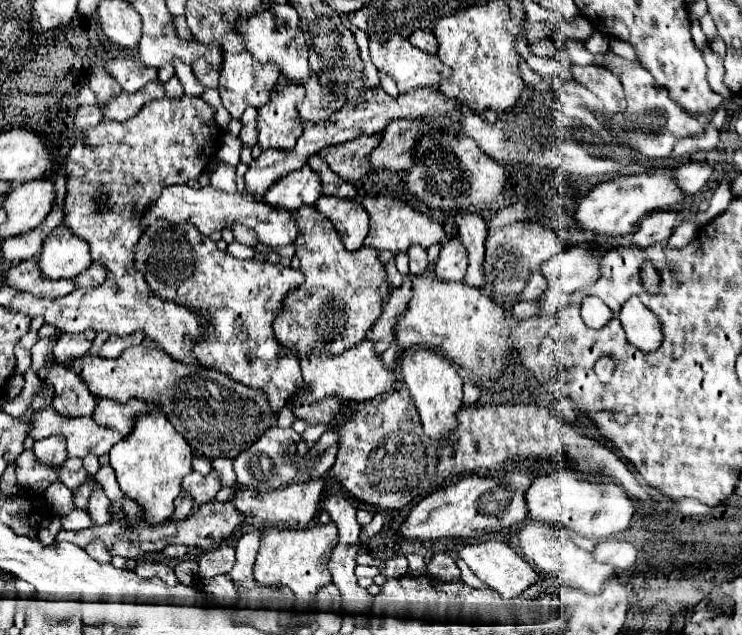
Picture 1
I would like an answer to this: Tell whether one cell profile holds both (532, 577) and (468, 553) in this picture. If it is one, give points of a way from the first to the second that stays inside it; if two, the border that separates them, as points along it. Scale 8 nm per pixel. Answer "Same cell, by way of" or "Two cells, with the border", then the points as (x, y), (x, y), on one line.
Same cell, by way of (495, 572)

